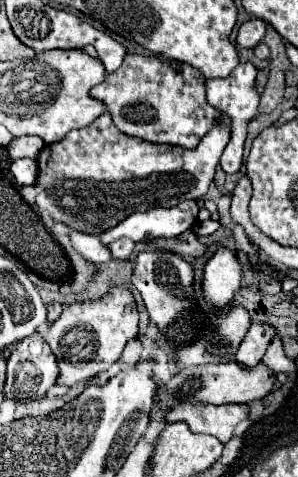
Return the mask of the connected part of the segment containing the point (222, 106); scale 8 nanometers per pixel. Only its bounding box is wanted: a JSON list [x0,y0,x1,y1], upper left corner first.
[206,63,260,173]

